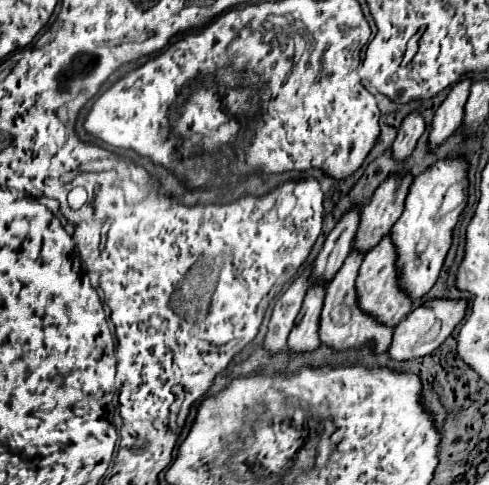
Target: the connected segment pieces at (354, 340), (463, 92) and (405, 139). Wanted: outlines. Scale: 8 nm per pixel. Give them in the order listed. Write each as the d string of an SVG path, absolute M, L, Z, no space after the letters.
M352 248L344 266L338 270L338 274L334 276L334 280L330 282L328 292L326 292L324 308L322 308L322 314L320 314L320 340L328 346L334 346L336 350L362 346L364 342L370 340L370 342L374 342L376 352L382 352L392 342L394 328L392 326L382 326L382 322L378 322L378 318L370 318L370 316L362 314L362 308L358 306L358 296L354 294L354 278L358 278L358 266L362 264L364 256L366 254Z
M464 78L462 82L454 84L450 88L446 100L436 110L436 116L432 122L432 132L430 132L430 148L436 148L438 144L442 144L462 122L464 104L466 104L466 98L470 96L470 86L472 86L472 80Z
M412 112L404 118L400 130L398 130L398 136L392 144L392 152L394 152L394 158L396 160L406 160L414 146L416 146L416 140L422 136L422 132L426 130L426 122L422 118L420 112Z

